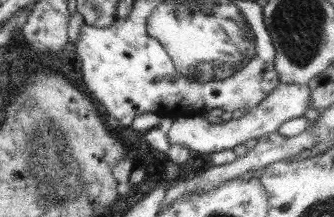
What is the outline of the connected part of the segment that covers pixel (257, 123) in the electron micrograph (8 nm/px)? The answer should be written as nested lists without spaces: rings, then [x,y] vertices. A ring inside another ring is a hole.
[[[278,83],[278,86],[274,88],[274,92],[270,92],[266,98],[262,98],[262,102],[258,106],[247,110],[241,118],[230,119],[228,122],[221,124],[210,124],[198,114],[193,117],[177,117],[173,120],[166,136],[168,137],[169,146],[180,144],[180,146],[186,146],[188,150],[194,150],[194,152],[200,154],[231,150],[234,146],[244,145],[250,138],[257,139],[263,134],[277,132],[278,126],[282,122],[303,117],[304,113],[309,109],[309,105],[310,90],[306,85]]]

